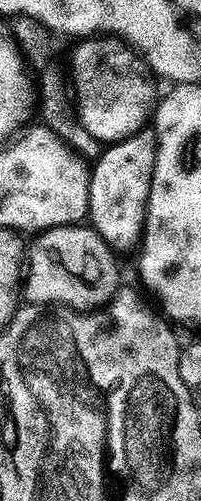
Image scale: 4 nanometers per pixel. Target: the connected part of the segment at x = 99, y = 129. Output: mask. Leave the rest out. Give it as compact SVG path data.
M94 36L76 43L77 47L73 50L73 74L71 70L71 90L75 95L75 109L78 116L83 120L83 128L87 128L87 132L91 132L91 136L95 136L103 144L112 144L114 142L121 142L125 138L130 138L135 132L146 129L147 123L152 119L155 113L155 107L159 101L159 90L153 87L155 83L154 75L151 73L148 66L145 65L145 59L135 50L130 50L128 46L119 38L112 36Z

